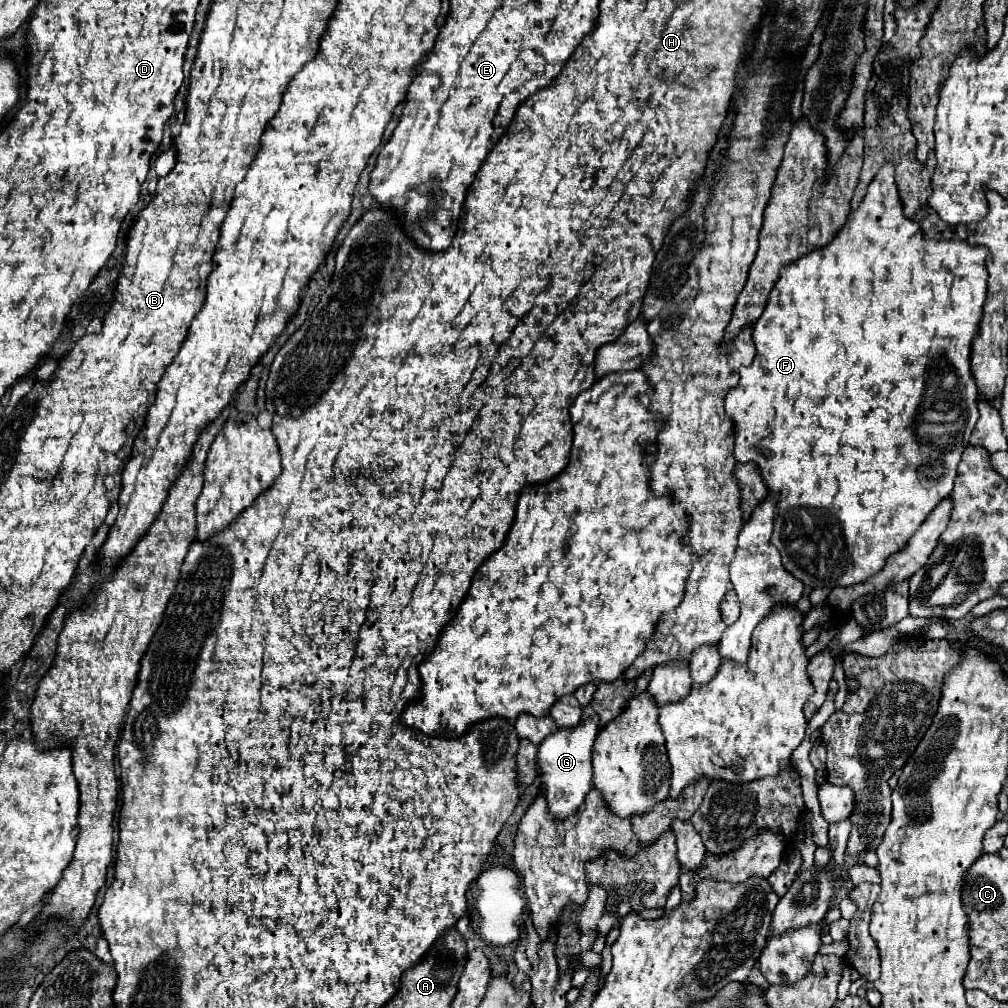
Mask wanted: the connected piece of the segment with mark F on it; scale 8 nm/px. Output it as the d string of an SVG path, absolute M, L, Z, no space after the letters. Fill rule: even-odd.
M885 162L881 166L881 170L877 172L877 176L873 178L873 182L869 184L867 188L867 194L865 198L861 200L861 204L849 212L849 218L841 230L841 234L837 234L837 238L833 238L833 242L829 242L829 246L823 246L821 250L813 250L809 254L805 254L803 258L799 258L795 264L791 262L789 266L785 266L781 270L781 276L775 284L775 288L771 290L769 294L769 302L761 314L761 318L753 324L753 340L755 340L755 348L757 348L757 354L755 354L755 360L751 366L745 366L739 370L741 378L739 378L739 384L727 392L725 396L725 410L727 414L731 416L731 420L735 422L735 458L737 462L749 462L749 460L755 460L761 468L761 474L763 474L763 480L769 488L769 492L775 492L779 490L779 496L781 500L785 498L787 506L785 510L789 512L789 532L785 532L785 536L773 536L773 544L777 546L777 550L781 552L781 560L783 560L783 566L789 574L793 574L795 578L799 578L805 586L853 586L857 582L863 582L865 578L869 578L871 574L879 572L887 560L887 556L895 554L897 550L901 550L907 540L913 536L913 532L923 524L923 520L927 518L927 514L945 498L951 494L953 490L953 482L955 482L955 474L957 474L957 464L961 460L961 454L965 450L965 446L969 446L969 436L975 428L975 422L979 418L979 410L977 410L977 404L975 404L975 398L977 398L977 384L973 384L973 374L971 374L971 342L975 338L975 334L979 332L979 320L981 320L981 314L983 314L983 304L985 304L985 298L987 298L987 272L985 272L985 256L987 256L987 250L985 246L969 246L965 240L925 240L923 238L923 230L917 222L909 220L903 212L903 204L901 204L901 198L899 198L899 190L897 190L897 184L895 184L895 178L893 178L893 172L895 172L895 164L893 162ZM931 452L935 456L935 452L939 452L939 458L931 462ZM793 508L815 508L815 520L813 520L813 532L809 532L809 528L801 528L799 526L799 518L793 516ZM843 538L845 538L845 548L847 548L847 556L849 556L849 566L845 566L843 570Z

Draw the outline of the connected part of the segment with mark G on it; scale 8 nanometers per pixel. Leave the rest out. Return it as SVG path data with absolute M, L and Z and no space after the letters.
M593 714L587 720L581 720L573 730L557 730L549 734L537 754L537 764L541 772L541 788L545 790L545 798L549 804L549 812L555 818L567 818L571 816L583 802L585 794L591 790L591 752L593 742L599 732L599 716Z

